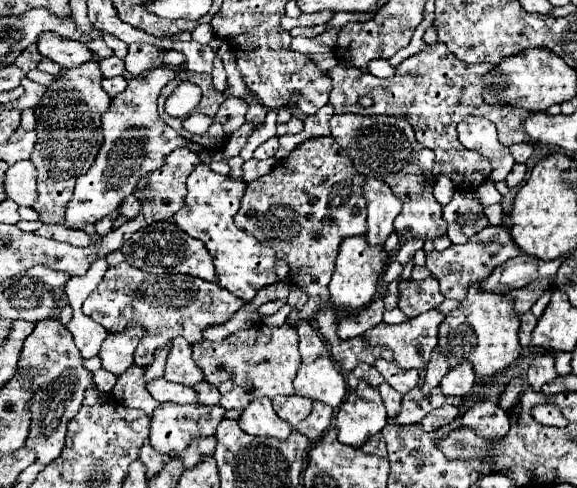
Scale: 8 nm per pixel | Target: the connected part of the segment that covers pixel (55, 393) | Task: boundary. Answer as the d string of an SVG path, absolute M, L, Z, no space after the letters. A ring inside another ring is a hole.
M60 320L52 322L38 322L30 338L26 338L18 368L24 372L34 374L34 400L32 400L32 426L26 446L36 452L36 460L48 464L56 460L64 448L66 438L66 424L74 418L82 406L84 390L94 386L92 372L82 366L82 356L74 346L74 338L70 330Z

